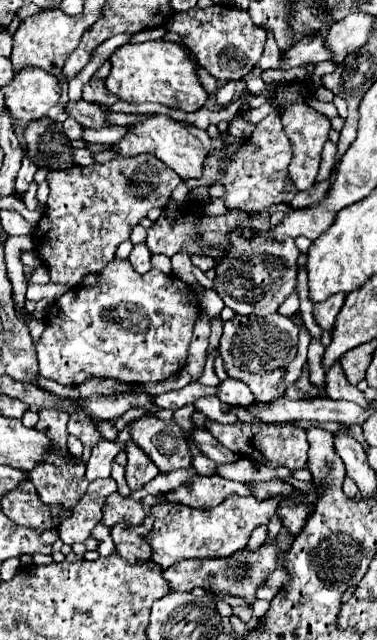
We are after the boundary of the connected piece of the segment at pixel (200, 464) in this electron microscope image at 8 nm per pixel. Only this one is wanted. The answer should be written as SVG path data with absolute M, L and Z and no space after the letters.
M196 446L194 448L190 448L192 450L192 458L194 458L194 468L196 468L196 472L198 474L204 474L204 476L208 476L208 474L214 474L214 462L210 460L210 458L206 458Z

